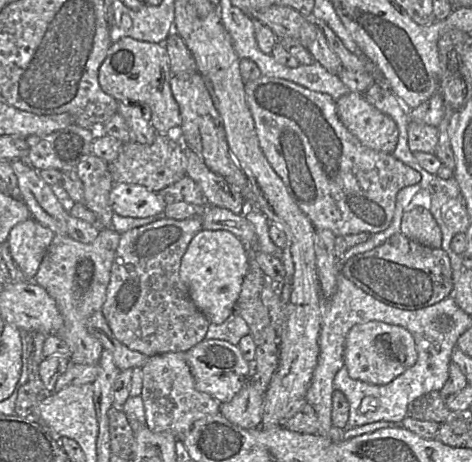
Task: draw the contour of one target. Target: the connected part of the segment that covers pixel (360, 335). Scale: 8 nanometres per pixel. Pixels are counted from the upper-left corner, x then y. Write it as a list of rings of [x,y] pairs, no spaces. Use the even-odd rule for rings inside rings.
[[[369,321],[354,325],[346,335],[344,366],[348,375],[373,385],[386,385],[417,361],[418,352],[412,334],[405,328],[384,322]]]

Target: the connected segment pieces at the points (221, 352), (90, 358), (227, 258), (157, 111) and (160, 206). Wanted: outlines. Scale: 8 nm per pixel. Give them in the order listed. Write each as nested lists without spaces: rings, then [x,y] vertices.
[[[203,339],[185,353],[195,388],[220,403],[230,401],[251,376],[251,364],[247,362],[237,345],[220,339]]]
[[[104,229],[93,242],[85,244],[69,235],[56,235],[33,279],[48,292],[61,313],[63,327],[56,335],[67,343],[71,364],[96,364],[104,350],[99,340],[88,333],[86,322],[93,313],[101,310],[105,301],[120,236],[113,229]]]
[[[200,230],[191,240],[180,264],[180,279],[191,300],[209,323],[219,325],[234,311],[249,267],[249,248],[226,230]]]
[[[122,37],[111,44],[99,69],[98,80],[103,91],[118,102],[147,104],[151,110],[150,122],[157,133],[175,134],[180,127],[181,116],[179,105],[171,91],[172,76],[164,44]]]
[[[114,184],[109,202],[115,214],[146,218],[163,213],[167,205],[158,192],[137,184]]]

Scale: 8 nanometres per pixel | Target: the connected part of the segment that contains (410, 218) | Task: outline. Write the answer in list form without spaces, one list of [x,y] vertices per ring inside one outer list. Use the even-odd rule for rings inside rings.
[[[425,208],[406,211],[401,219],[400,233],[424,246],[441,247],[441,230],[430,211]]]

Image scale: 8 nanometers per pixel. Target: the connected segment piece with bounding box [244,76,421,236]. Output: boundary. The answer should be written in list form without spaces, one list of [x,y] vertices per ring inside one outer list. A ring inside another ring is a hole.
[[[265,76],[245,83],[244,91],[264,155],[316,230],[328,229],[335,236],[361,232],[373,234],[390,225],[398,192],[418,183],[421,179],[419,172],[391,153],[379,152],[361,144],[341,122],[336,100],[327,93],[312,91],[286,79]]]

